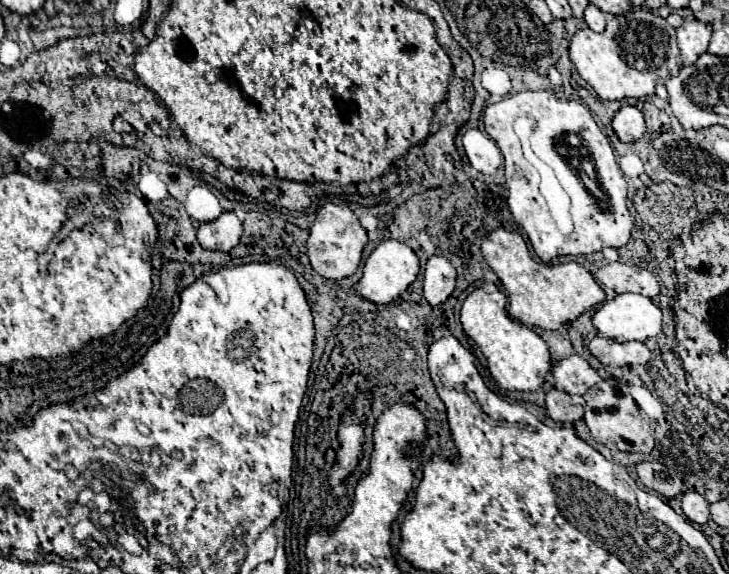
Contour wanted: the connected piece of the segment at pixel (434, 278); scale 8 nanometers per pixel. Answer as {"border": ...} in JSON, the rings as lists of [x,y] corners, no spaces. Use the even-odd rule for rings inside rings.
{"border":[[[431,257],[425,265],[423,295],[431,305],[443,303],[455,289],[455,267],[445,257]]]}

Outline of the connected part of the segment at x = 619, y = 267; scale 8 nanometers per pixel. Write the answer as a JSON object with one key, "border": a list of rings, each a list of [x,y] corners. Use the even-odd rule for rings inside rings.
{"border":[[[619,261],[599,267],[595,271],[595,279],[599,285],[609,287],[615,293],[639,293],[651,299],[657,299],[659,295],[659,283],[649,271]]]}

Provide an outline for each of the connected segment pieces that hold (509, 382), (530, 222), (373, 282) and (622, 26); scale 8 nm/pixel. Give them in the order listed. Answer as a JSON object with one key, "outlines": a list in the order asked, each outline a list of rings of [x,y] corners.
{"outlines":[[[[475,289],[461,307],[463,331],[479,345],[487,357],[487,367],[501,389],[537,391],[545,381],[545,373],[551,369],[549,347],[531,327],[511,319],[505,303],[507,297],[501,291]]],[[[553,91],[509,93],[485,109],[485,131],[505,157],[509,209],[525,229],[537,257],[545,263],[559,255],[589,255],[603,247],[623,247],[629,241],[633,219],[627,209],[627,183],[615,161],[607,135],[581,101],[561,99]]],[[[389,239],[389,241],[383,241],[367,257],[365,267],[363,267],[363,277],[355,287],[361,297],[365,297],[373,303],[391,303],[401,293],[407,291],[407,287],[417,279],[417,273],[419,273],[419,257],[415,255],[415,251],[401,241]]],[[[649,9],[607,15],[607,27],[603,33],[595,33],[589,27],[579,29],[571,39],[569,55],[577,73],[605,101],[649,97],[655,93],[655,85],[665,83],[681,65],[675,27]]]]}

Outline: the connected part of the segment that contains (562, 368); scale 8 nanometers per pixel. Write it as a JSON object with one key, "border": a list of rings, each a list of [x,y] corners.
{"border":[[[577,353],[557,361],[551,369],[553,373],[553,387],[559,391],[565,391],[569,395],[583,395],[587,389],[591,389],[595,383],[599,383],[603,377],[597,369],[589,365],[589,361]]]}

